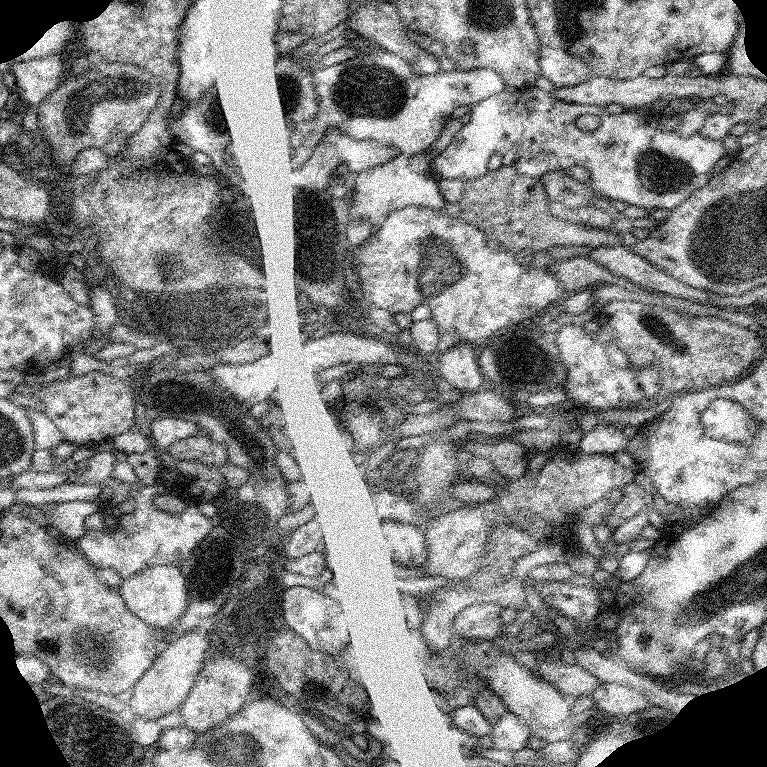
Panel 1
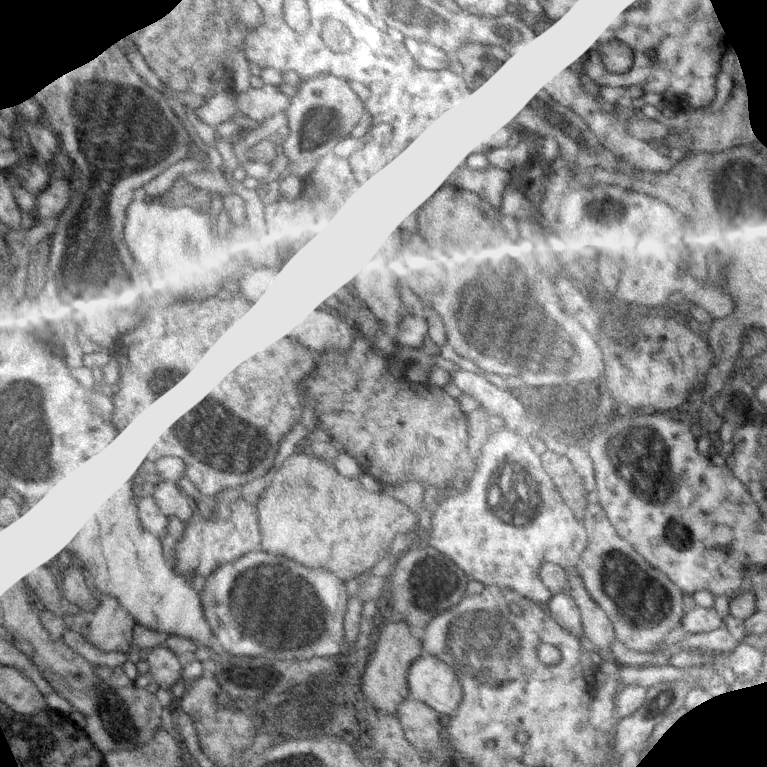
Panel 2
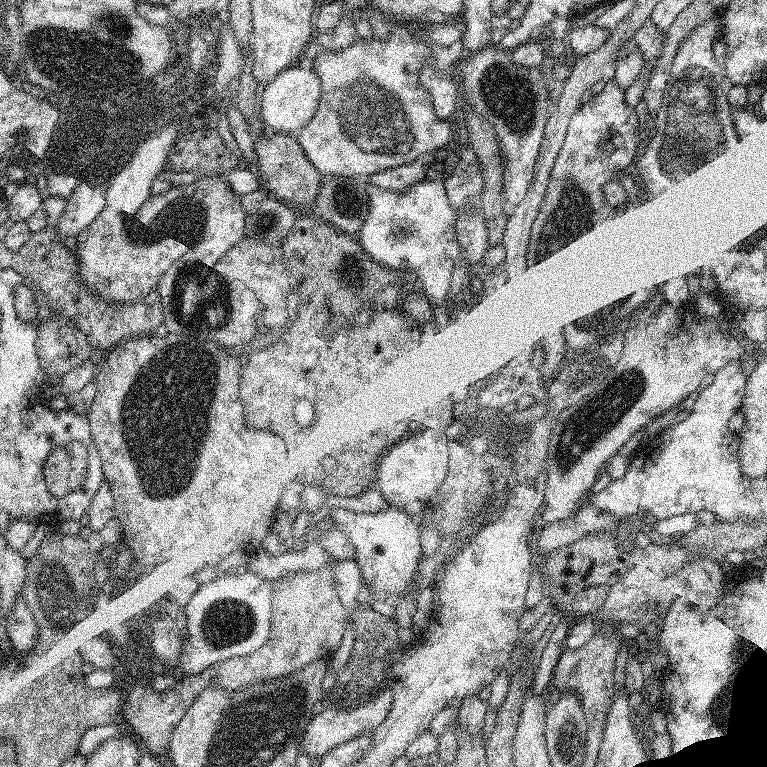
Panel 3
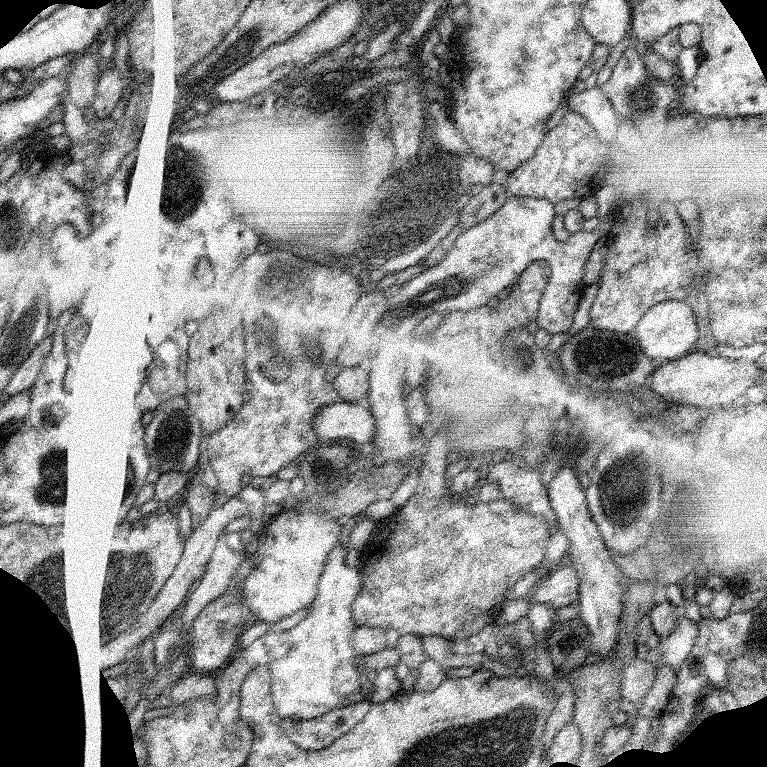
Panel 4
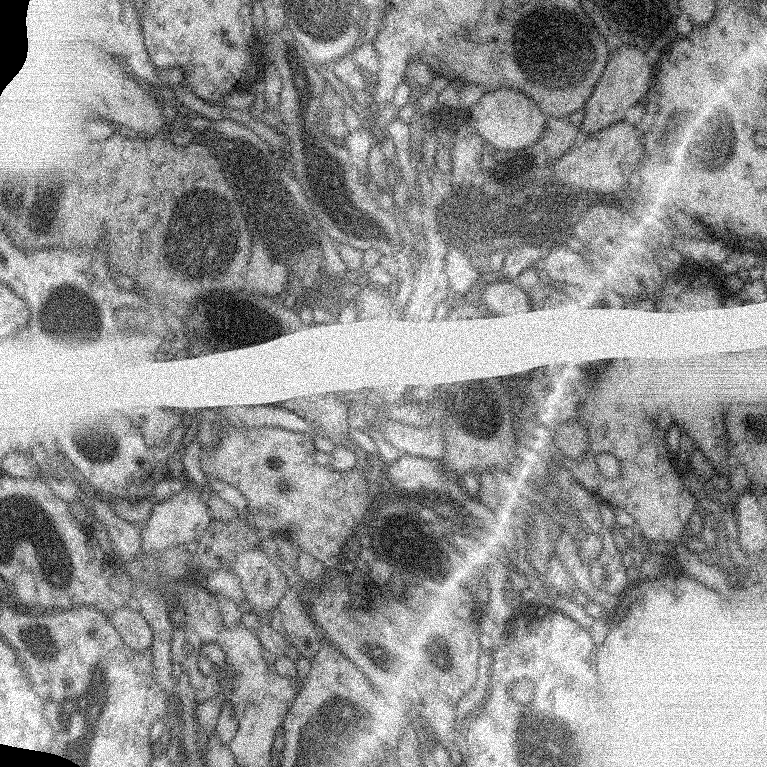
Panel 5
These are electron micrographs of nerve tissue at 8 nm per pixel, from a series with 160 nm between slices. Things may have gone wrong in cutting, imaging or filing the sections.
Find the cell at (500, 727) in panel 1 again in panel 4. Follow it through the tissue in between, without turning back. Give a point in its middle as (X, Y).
(639, 676)

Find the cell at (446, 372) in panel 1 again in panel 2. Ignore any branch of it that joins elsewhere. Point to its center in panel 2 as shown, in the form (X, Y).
(375, 287)

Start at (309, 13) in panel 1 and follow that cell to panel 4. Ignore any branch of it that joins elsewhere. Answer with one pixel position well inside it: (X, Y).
(108, 94)

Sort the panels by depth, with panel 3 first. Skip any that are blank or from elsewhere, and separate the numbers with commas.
3, 2, 4, 1, 5

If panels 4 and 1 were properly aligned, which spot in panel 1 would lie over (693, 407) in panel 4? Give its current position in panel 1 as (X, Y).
(210, 663)

